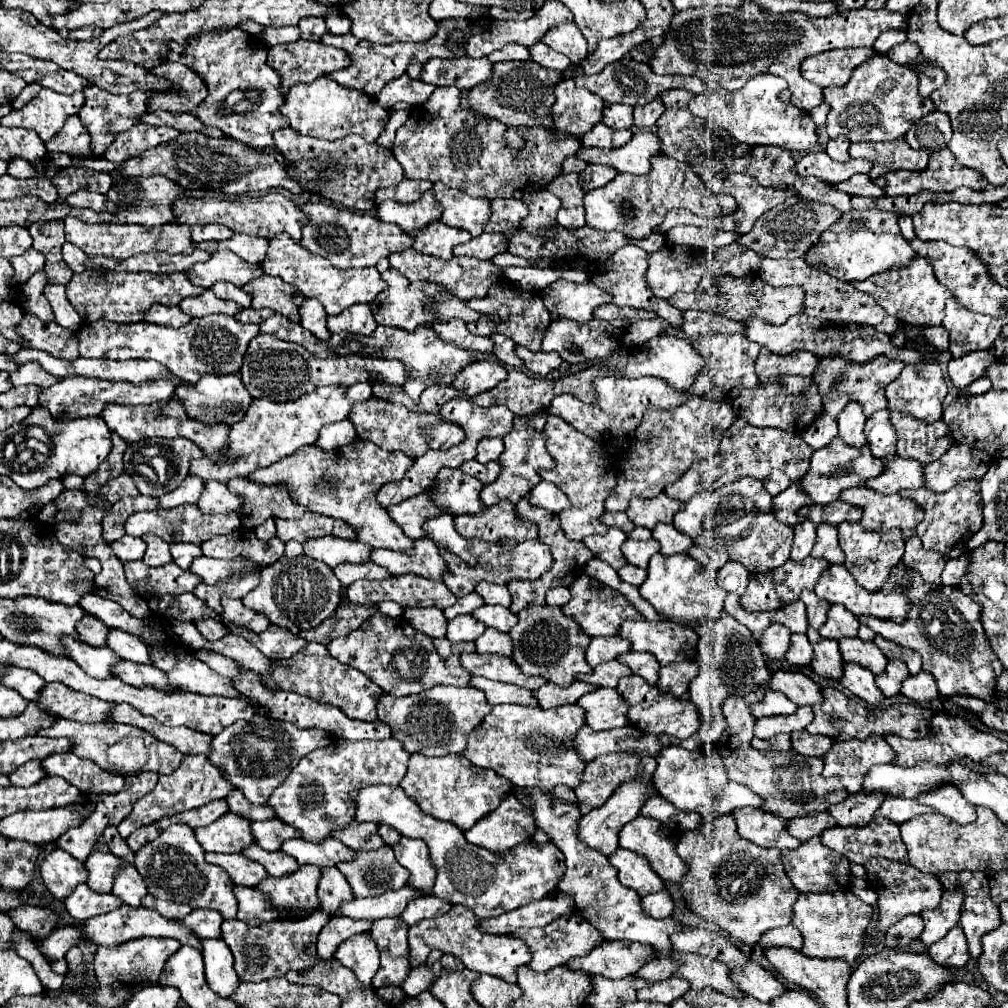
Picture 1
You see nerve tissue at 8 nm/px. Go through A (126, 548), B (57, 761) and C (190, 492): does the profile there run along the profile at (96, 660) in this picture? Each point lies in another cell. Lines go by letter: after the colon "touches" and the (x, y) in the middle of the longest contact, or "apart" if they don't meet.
A: apart
B: apart
C: apart

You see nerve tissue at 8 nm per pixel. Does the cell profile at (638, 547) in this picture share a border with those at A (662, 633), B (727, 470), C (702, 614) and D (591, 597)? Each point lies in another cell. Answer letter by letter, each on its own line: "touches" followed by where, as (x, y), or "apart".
A: apart
B: apart
C: touches (650, 558)
D: apart

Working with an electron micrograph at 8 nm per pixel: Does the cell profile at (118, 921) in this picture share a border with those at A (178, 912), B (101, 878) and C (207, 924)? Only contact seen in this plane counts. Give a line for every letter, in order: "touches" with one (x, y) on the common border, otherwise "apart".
A: touches (159, 913)
B: apart
C: touches (189, 930)

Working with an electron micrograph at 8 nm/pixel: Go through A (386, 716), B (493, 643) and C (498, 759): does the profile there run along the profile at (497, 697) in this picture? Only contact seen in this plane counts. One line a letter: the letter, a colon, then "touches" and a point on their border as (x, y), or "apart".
A: touches (483, 692)
B: apart
C: touches (515, 704)

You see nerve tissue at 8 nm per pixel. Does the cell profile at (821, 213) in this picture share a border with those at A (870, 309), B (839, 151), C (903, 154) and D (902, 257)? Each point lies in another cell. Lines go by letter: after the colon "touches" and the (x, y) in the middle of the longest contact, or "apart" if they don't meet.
A: touches (781, 258)
B: apart
C: apart
D: touches (827, 229)

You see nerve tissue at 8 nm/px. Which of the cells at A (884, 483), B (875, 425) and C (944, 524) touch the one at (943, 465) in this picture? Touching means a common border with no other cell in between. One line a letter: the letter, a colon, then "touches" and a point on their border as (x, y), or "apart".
A: touches (923, 475)
B: apart
C: touches (951, 487)

